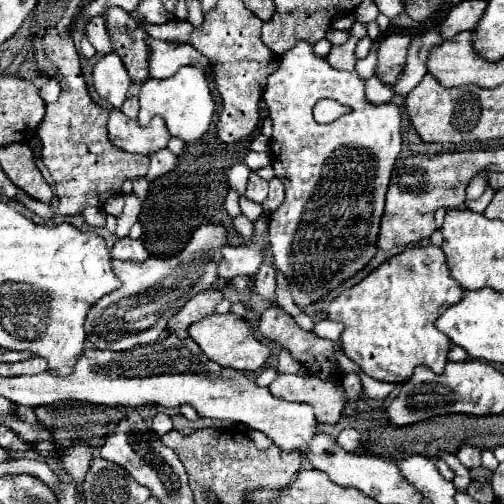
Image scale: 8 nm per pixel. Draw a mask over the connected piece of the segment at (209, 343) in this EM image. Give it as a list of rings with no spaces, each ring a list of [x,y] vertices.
[[[233,313],[201,317],[189,325],[187,333],[211,361],[219,363],[221,367],[229,367],[229,369],[237,369],[237,371],[259,371],[271,351],[265,343],[261,343],[253,337],[251,325]]]

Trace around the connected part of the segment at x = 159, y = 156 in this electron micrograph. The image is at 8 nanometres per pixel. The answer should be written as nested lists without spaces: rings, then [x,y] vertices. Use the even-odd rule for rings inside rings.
[[[163,149],[163,151],[155,153],[155,157],[149,157],[149,159],[151,159],[149,173],[147,173],[147,181],[149,183],[153,179],[165,175],[165,173],[171,173],[171,169],[175,169],[175,165],[177,165],[177,157],[169,149]]]

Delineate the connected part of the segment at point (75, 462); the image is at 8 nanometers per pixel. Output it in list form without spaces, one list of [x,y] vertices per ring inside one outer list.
[[[79,443],[75,447],[69,447],[67,453],[63,453],[63,457],[59,459],[59,463],[65,467],[65,471],[69,473],[71,481],[75,481],[75,485],[83,485],[85,481],[85,473],[91,465],[93,457],[91,457],[91,447]]]

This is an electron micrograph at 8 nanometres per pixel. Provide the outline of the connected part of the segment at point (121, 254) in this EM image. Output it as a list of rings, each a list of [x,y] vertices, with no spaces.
[[[129,237],[127,239],[119,239],[111,251],[111,257],[113,259],[123,259],[123,261],[137,261],[137,263],[143,263],[145,259],[149,259],[149,253],[147,249],[143,247],[141,241],[131,241]]]

